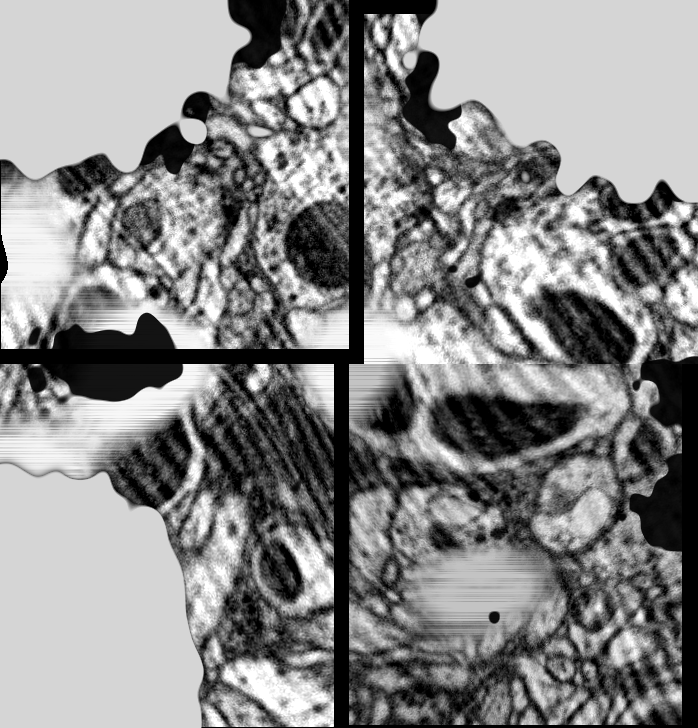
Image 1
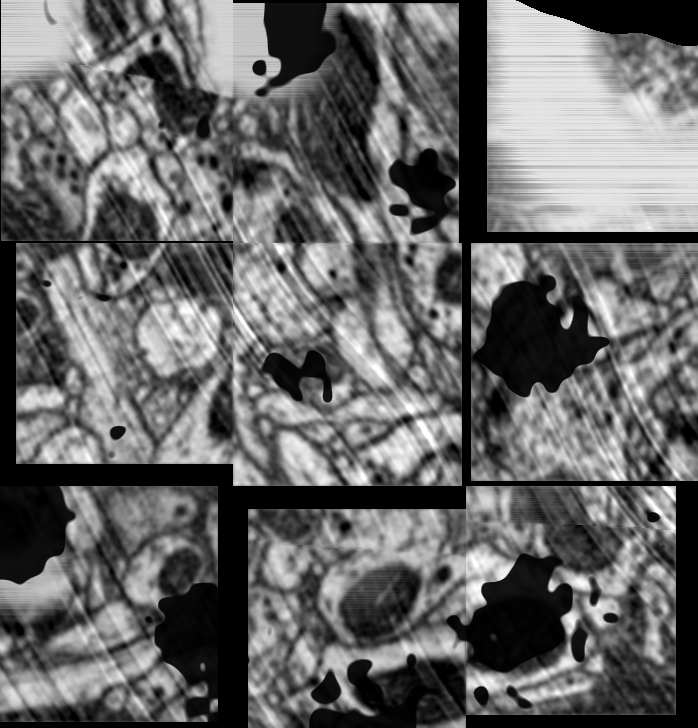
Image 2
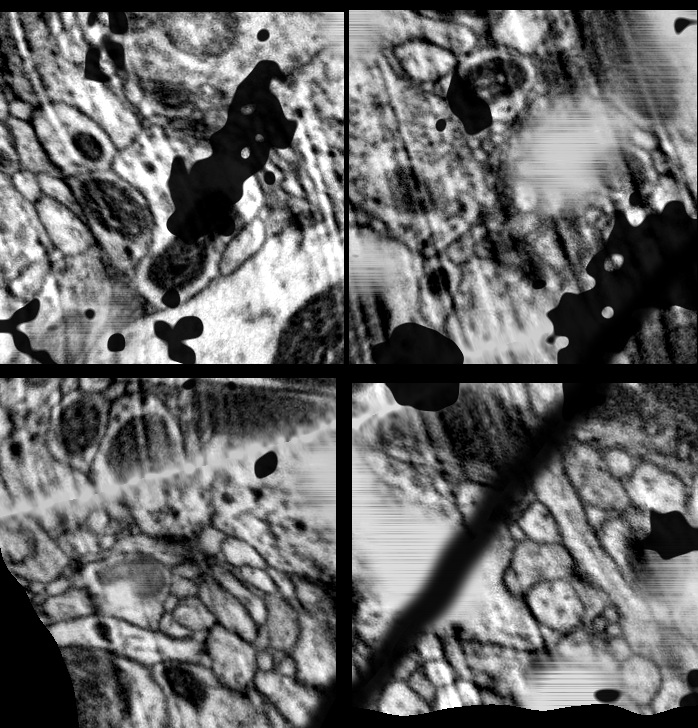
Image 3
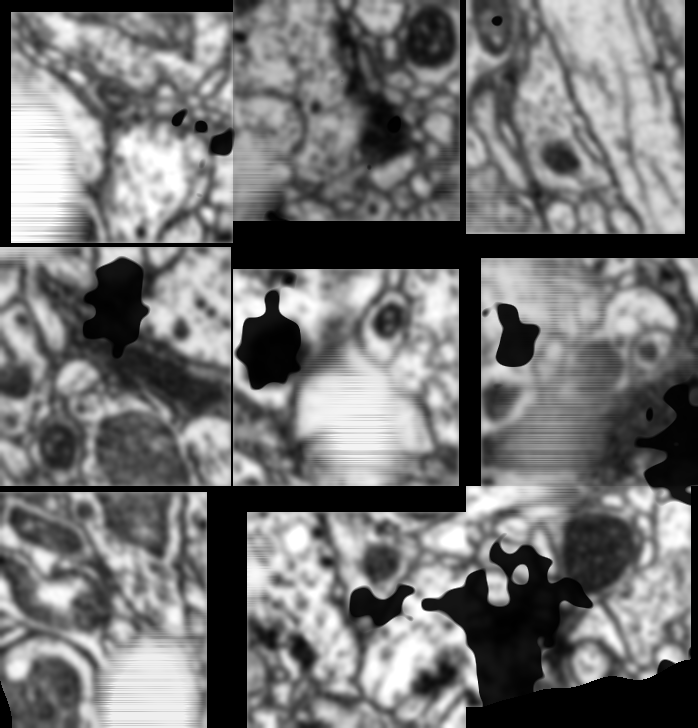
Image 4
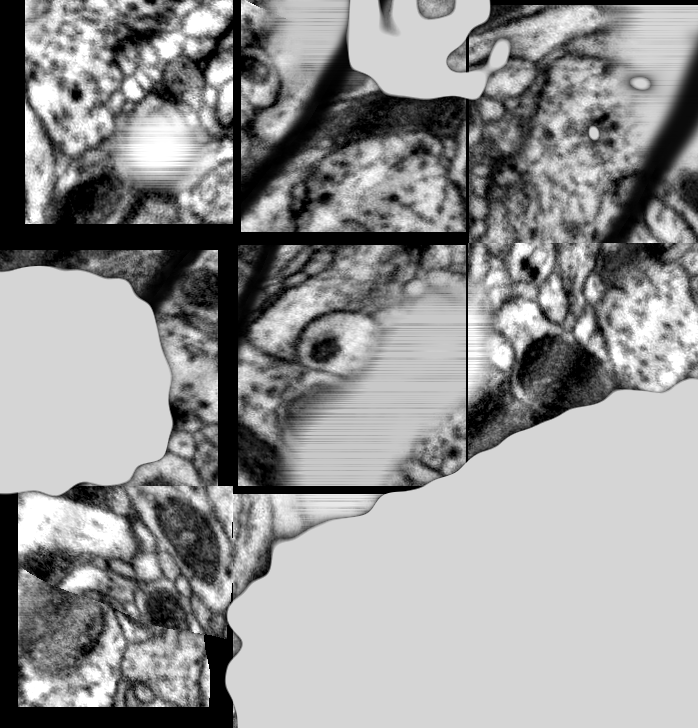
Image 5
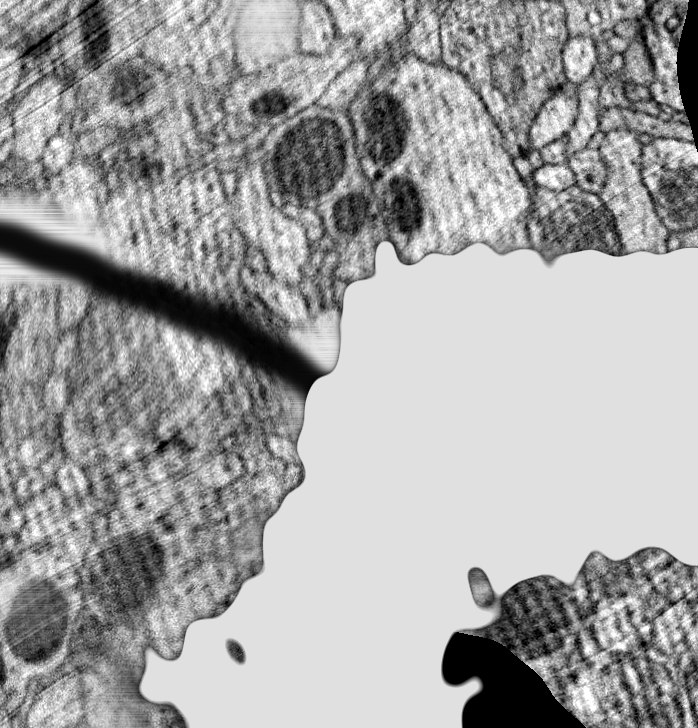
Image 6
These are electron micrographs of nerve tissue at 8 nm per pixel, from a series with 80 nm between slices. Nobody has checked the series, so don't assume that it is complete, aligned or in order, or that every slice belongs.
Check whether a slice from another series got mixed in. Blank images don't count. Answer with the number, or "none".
6

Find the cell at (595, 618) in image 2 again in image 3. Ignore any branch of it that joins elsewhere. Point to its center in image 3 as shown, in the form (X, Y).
(441, 278)

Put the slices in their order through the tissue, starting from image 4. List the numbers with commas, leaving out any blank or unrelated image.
4, 5, 3, 1, 2

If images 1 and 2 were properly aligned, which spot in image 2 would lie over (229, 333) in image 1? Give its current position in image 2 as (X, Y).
(59, 144)

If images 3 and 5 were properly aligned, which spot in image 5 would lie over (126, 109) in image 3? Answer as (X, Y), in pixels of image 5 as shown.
(262, 317)

